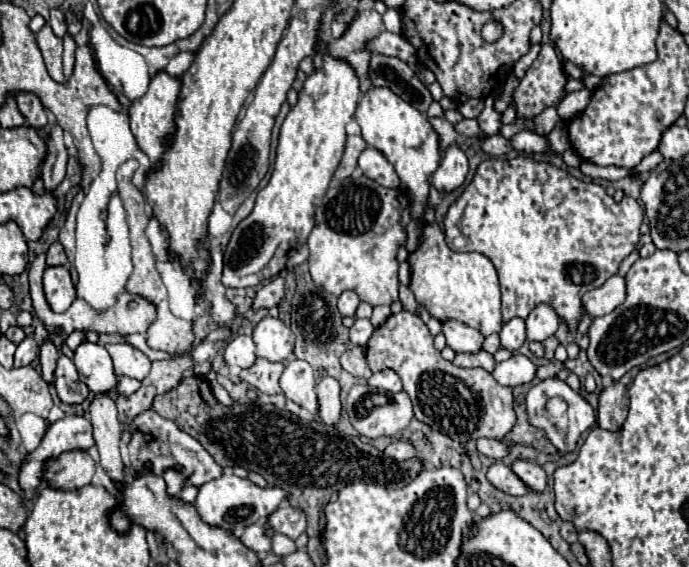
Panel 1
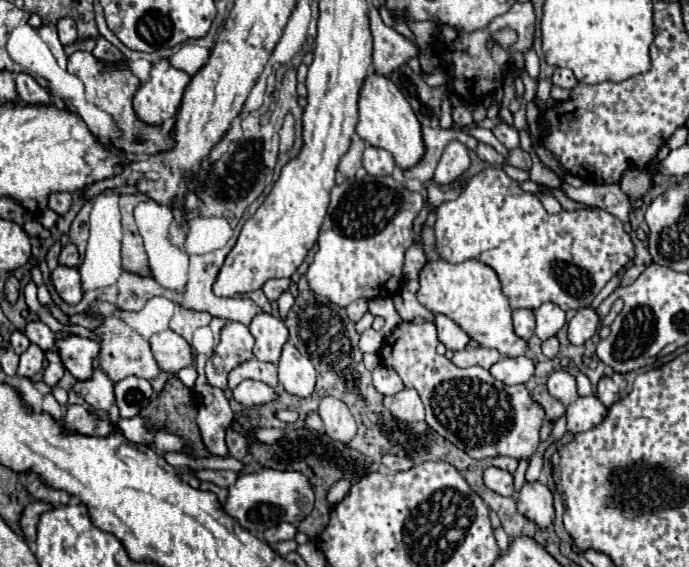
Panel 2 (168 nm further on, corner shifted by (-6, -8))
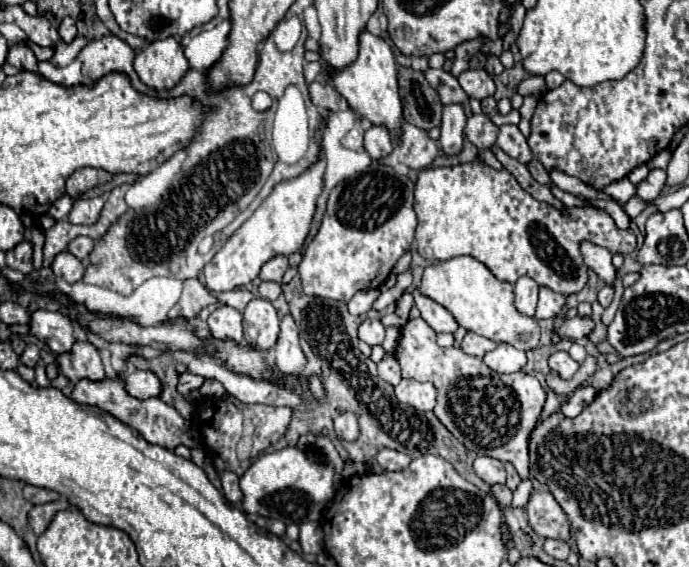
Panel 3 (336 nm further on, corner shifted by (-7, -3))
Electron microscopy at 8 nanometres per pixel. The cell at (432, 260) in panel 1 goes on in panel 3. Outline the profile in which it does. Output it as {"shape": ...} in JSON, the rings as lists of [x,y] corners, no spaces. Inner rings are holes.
{"shape":[[[454,257],[426,267],[420,293],[446,307],[464,329],[488,337],[496,343],[508,343],[516,349],[528,351],[534,349],[540,341],[540,325],[536,317],[522,315],[514,307],[512,285],[498,281],[490,269],[474,257]]]}

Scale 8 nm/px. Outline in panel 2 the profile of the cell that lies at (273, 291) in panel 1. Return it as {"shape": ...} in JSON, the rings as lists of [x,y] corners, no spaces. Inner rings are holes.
{"shape":[[[275,278],[275,280],[267,280],[265,286],[263,286],[263,292],[265,292],[265,296],[267,296],[269,302],[277,302],[279,296],[281,296],[283,292],[289,290],[289,284],[291,284],[289,278]]]}

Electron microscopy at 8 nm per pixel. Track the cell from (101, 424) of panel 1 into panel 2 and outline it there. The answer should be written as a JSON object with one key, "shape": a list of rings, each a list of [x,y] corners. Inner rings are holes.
{"shape":[[[97,368],[93,372],[91,380],[77,382],[75,392],[85,398],[85,402],[95,410],[95,412],[111,412],[115,406],[115,394],[113,394],[113,382]]]}

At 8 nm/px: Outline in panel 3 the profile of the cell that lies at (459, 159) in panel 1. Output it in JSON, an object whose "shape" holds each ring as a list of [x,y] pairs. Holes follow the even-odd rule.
{"shape":[[[450,103],[444,105],[444,115],[442,115],[442,149],[446,155],[456,155],[462,149],[462,135],[464,135],[464,125],[466,125],[466,115],[460,103]]]}

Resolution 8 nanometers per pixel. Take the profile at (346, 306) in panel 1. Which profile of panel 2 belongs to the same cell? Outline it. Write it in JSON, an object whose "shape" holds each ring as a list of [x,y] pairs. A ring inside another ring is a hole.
{"shape":[[[355,300],[355,302],[351,302],[351,304],[347,306],[347,316],[349,316],[353,322],[357,322],[365,312],[367,312],[367,302],[365,302],[365,300]]]}

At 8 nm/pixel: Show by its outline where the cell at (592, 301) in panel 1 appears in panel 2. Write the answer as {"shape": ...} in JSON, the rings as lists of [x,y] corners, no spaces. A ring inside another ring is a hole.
{"shape":[[[587,306],[587,308],[581,308],[573,320],[569,322],[569,340],[571,344],[575,346],[581,346],[585,344],[593,334],[595,334],[595,328],[599,326],[599,314],[595,312],[595,308]]]}

